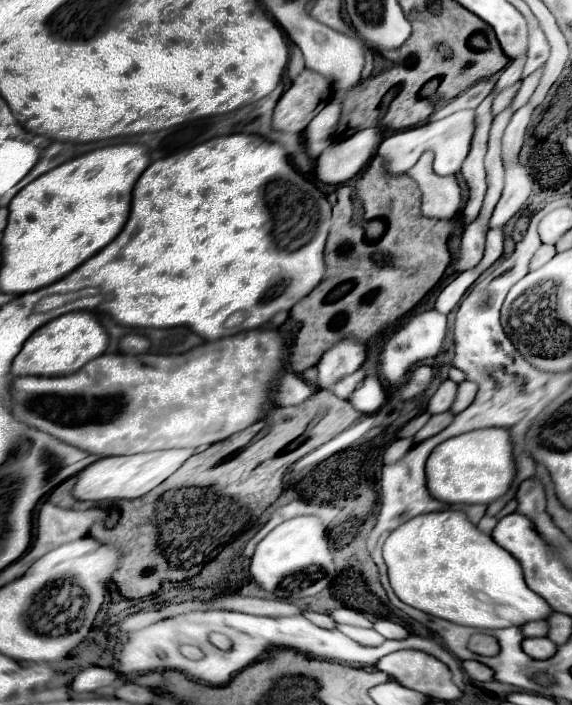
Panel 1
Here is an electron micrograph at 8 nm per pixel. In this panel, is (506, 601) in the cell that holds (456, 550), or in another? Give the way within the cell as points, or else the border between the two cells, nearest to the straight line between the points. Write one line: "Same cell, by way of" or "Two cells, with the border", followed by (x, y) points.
Same cell, by way of (492, 570)

